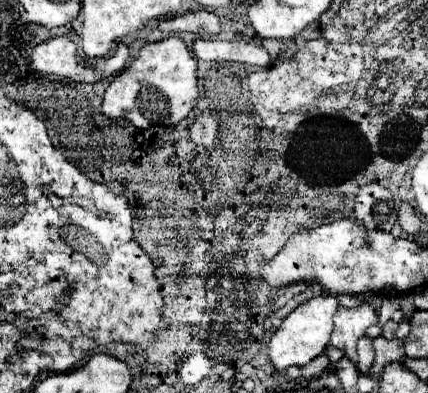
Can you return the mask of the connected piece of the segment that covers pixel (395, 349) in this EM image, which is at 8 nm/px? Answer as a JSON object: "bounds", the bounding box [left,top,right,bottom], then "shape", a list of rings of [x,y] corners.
{"bounds":[370,335,406,377],"shape":[[[382,335],[380,337],[374,337],[372,339],[372,347],[374,347],[374,363],[370,367],[370,377],[378,377],[382,373],[382,367],[390,361],[402,361],[406,357],[404,353],[404,341],[402,339],[384,339]]]}

